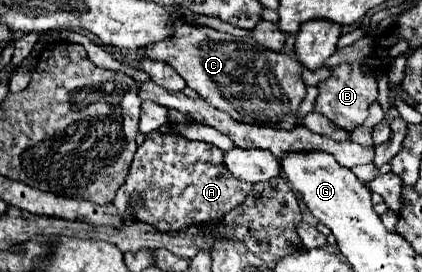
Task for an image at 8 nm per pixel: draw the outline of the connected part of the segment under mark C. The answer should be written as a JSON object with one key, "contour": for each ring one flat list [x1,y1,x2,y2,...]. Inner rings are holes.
{"contour":[[179,23,179,31,171,39,143,47,141,57,169,63,191,89,235,121,275,129,297,125,297,107,307,89,301,79,303,65,285,53,261,47,251,37,233,37,211,27]]}

